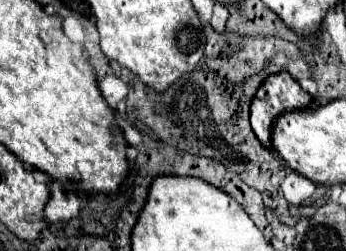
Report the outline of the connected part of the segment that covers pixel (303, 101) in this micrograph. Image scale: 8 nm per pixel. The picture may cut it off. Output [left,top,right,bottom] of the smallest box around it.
[251,71,311,147]

